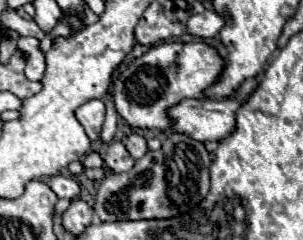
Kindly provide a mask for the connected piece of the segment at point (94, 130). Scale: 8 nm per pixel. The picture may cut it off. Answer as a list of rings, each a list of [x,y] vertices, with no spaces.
[[[89,100],[87,104],[83,104],[83,106],[79,106],[75,110],[75,116],[81,122],[81,126],[85,128],[85,134],[89,136],[89,140],[97,142],[99,134],[101,134],[103,120],[105,120],[105,104],[103,104],[103,100]]]

